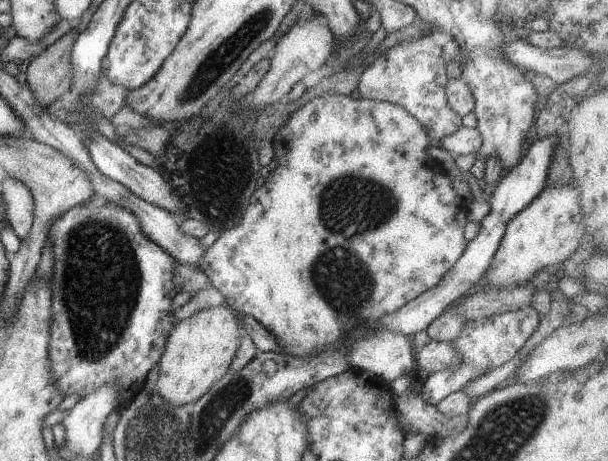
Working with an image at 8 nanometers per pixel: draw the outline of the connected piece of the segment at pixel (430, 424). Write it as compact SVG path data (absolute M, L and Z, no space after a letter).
M420 393L394 397L396 405L396 422L404 437L413 434L436 435L446 438L453 433L461 433L469 425L468 414L463 414L452 418L442 414L436 406L427 403Z

